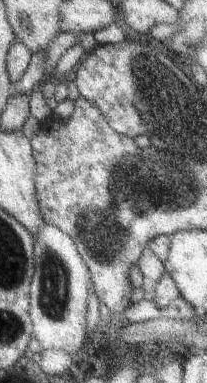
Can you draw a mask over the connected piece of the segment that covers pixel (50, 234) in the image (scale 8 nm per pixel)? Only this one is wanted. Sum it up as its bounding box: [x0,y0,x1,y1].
[30,224,95,358]

